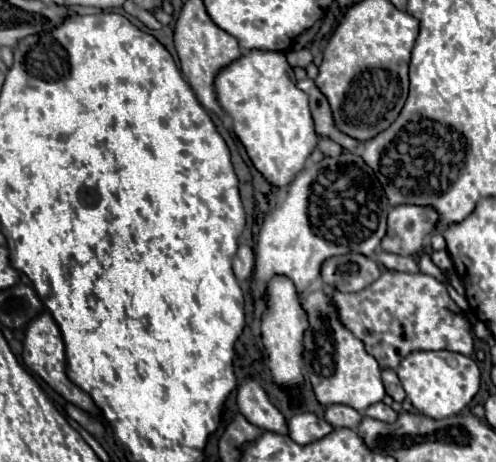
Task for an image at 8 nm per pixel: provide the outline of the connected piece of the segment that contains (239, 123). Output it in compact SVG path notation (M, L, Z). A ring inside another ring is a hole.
M250 49L214 79L218 103L232 117L236 137L246 147L254 167L276 187L288 185L302 171L304 161L318 143L308 97L296 87L292 75L284 53Z

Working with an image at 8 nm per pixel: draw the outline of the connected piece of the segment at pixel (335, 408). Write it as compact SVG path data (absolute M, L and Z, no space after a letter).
M330 405L326 409L326 421L332 427L348 427L348 429L356 431L362 421L362 415L348 405Z

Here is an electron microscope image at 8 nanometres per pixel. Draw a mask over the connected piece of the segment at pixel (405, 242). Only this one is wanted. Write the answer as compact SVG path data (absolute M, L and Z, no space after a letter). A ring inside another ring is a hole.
M396 205L388 213L388 229L382 249L398 255L416 255L424 247L428 229L436 229L438 211L422 205Z

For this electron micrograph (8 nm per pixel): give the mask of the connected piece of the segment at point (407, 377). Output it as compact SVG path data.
M412 351L400 361L398 377L412 405L432 419L444 419L460 413L480 387L478 365L470 357L452 351Z

